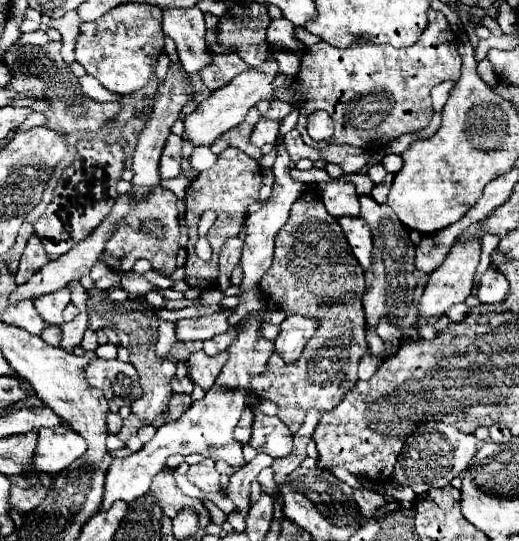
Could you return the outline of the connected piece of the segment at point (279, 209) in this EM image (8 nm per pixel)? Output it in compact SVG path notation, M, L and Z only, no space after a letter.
M285 145L279 147L275 165L273 165L273 175L275 175L275 183L273 183L273 193L271 199L253 215L247 217L247 225L245 225L245 247L243 247L243 255L241 255L241 265L243 265L243 283L241 283L241 291L245 293L247 289L253 289L259 285L261 277L265 275L265 271L271 267L273 261L273 239L277 235L277 231L285 225L291 205L299 199L299 195L305 191L303 183L297 183L291 179L289 175L291 169L291 159L289 153L285 149Z

